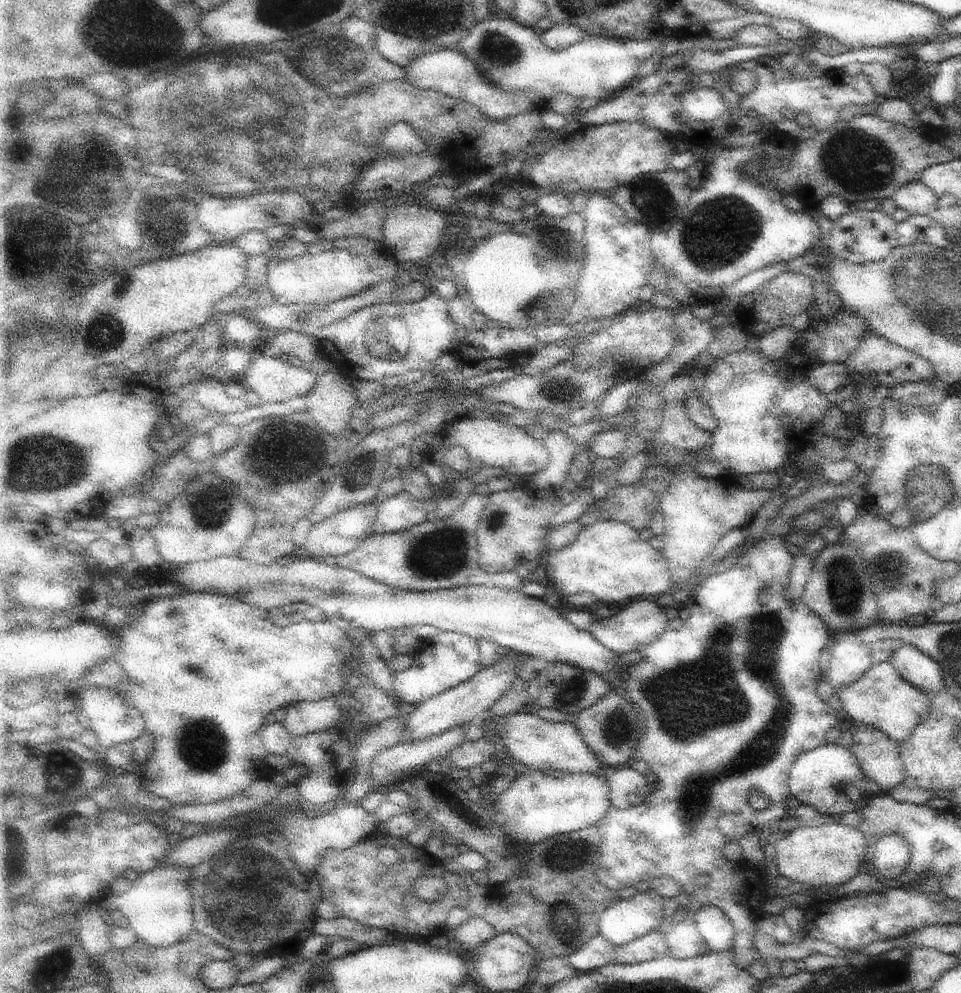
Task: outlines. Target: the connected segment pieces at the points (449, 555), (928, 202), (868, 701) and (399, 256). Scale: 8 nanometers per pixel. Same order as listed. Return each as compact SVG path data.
M474 492L448 518L424 521L418 526L393 533L373 532L356 550L337 559L339 567L407 591L435 591L454 587L486 585L522 591L524 580L516 571L485 573L479 565L477 530L488 497Z
M921 180L901 186L892 198L897 208L903 208L910 215L934 212L939 199Z
M888 661L874 664L864 673L864 676L861 676L852 684L847 684L837 692L837 695L842 706L841 714L851 717L853 725L862 723L873 726L887 734L892 741L898 740L901 744L908 740L917 724L928 716L930 708L930 696L905 681L904 677L900 676L900 673L895 669L895 666Z
M410 202L406 204L396 204L394 211L386 217L383 224L383 242L388 250L392 252L392 256L396 262L412 262L424 264L432 261L432 254L440 248L442 244L442 236L446 228L446 214L438 209L428 208L423 205L412 205Z

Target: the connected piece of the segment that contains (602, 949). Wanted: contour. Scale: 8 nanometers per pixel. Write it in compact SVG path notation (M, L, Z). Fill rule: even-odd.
M600 934L593 936L581 949L569 954L568 960L581 973L615 962L617 946Z

